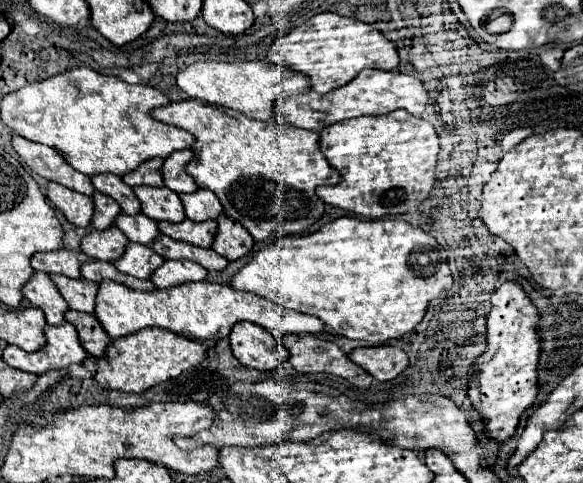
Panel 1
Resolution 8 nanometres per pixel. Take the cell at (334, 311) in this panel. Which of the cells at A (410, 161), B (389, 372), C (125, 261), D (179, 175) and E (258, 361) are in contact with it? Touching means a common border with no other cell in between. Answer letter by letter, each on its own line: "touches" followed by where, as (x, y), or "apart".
A: touches (364, 217)
B: touches (380, 344)
C: apart
D: apart
E: apart

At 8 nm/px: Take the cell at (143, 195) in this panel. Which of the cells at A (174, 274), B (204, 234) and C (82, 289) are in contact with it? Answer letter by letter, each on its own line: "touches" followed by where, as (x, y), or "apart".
A: apart
B: touches (170, 221)
C: apart

